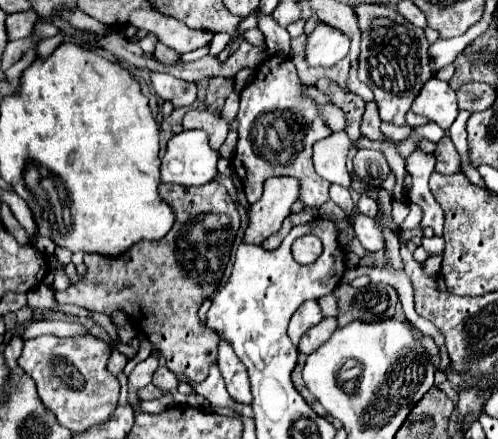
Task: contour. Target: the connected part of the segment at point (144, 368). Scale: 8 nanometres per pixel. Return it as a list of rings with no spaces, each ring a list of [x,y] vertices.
[[[150,355],[146,360],[139,362],[133,368],[133,372],[129,374],[129,398],[137,398],[135,390],[143,388],[152,382],[153,374],[158,366],[158,359]]]

